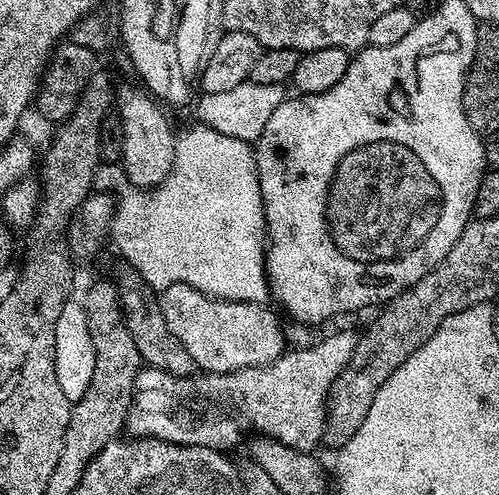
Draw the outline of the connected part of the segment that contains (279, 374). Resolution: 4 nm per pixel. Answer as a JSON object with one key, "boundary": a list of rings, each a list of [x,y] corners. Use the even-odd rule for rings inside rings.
{"boundary":[[[344,329],[341,333],[332,333],[325,341],[320,341],[317,345],[308,345],[305,349],[296,349],[285,352],[283,357],[279,357],[277,361],[271,361],[269,365],[259,365],[258,367],[246,367],[245,369],[235,369],[229,373],[206,373],[197,372],[190,377],[175,377],[161,369],[153,369],[151,367],[141,368],[136,375],[134,383],[134,392],[132,393],[132,406],[128,412],[128,420],[126,422],[127,432],[136,437],[157,437],[163,441],[169,441],[171,445],[193,445],[194,447],[210,447],[221,451],[228,451],[231,445],[236,445],[240,440],[243,442],[249,435],[263,435],[270,439],[278,439],[278,443],[284,443],[286,447],[294,447],[303,453],[315,450],[315,445],[321,444],[324,438],[324,415],[326,412],[326,402],[328,400],[328,392],[334,383],[334,379],[338,379],[338,375],[350,363],[350,355],[354,355],[354,347],[356,346],[357,334],[351,333],[350,330]]]}

